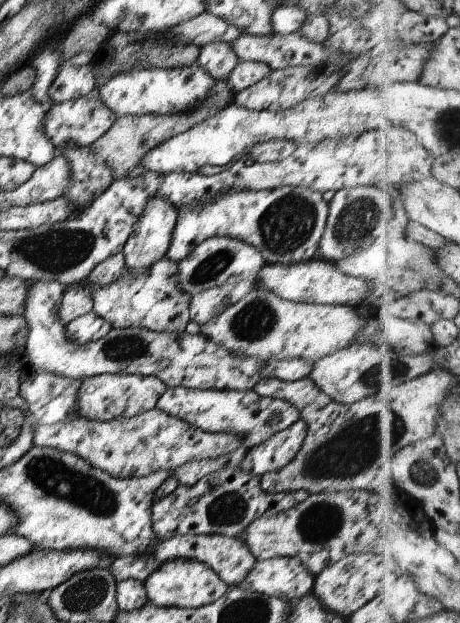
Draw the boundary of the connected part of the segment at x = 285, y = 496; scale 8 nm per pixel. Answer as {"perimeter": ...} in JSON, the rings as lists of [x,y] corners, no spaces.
{"perimeter":[[[238,467],[235,468],[221,468],[220,470],[209,472],[203,475],[203,477],[200,477],[193,485],[185,485],[185,484],[177,484],[176,488],[169,493],[166,497],[163,497],[163,499],[159,499],[158,501],[154,501],[154,496],[152,496],[151,503],[146,504],[147,507],[150,509],[150,524],[151,529],[153,532],[153,544],[158,544],[162,540],[168,540],[170,537],[173,536],[182,536],[185,534],[191,534],[191,535],[207,535],[207,534],[221,534],[227,537],[232,538],[240,538],[241,535],[244,533],[245,528],[255,519],[259,519],[261,516],[272,516],[277,515],[279,512],[287,511],[291,506],[293,506],[293,492],[283,492],[283,493],[276,493],[276,494],[270,494],[265,493],[260,488],[260,476],[254,476],[249,475],[248,473],[242,472]]]}

